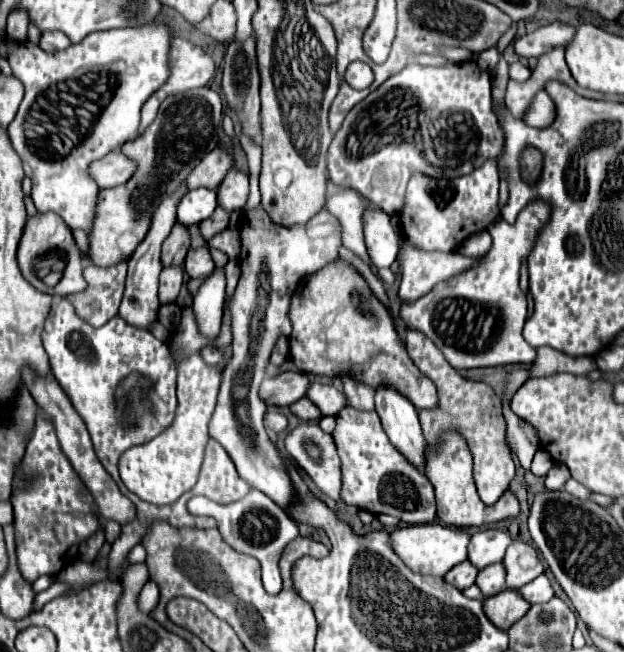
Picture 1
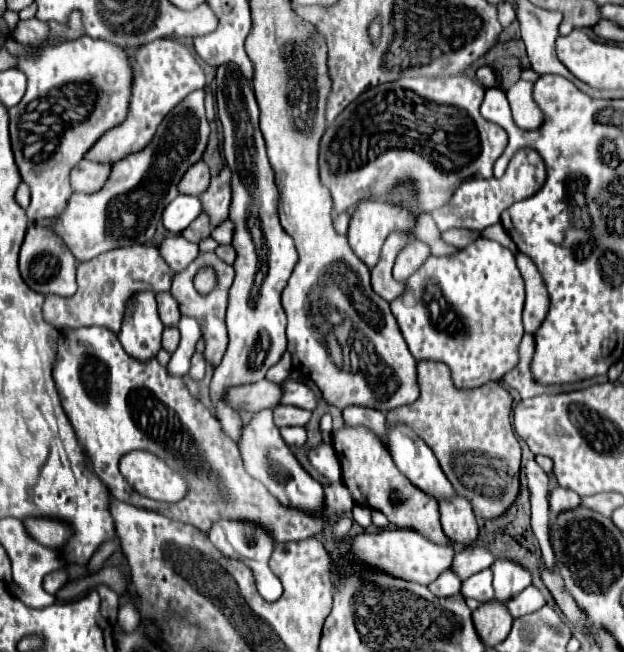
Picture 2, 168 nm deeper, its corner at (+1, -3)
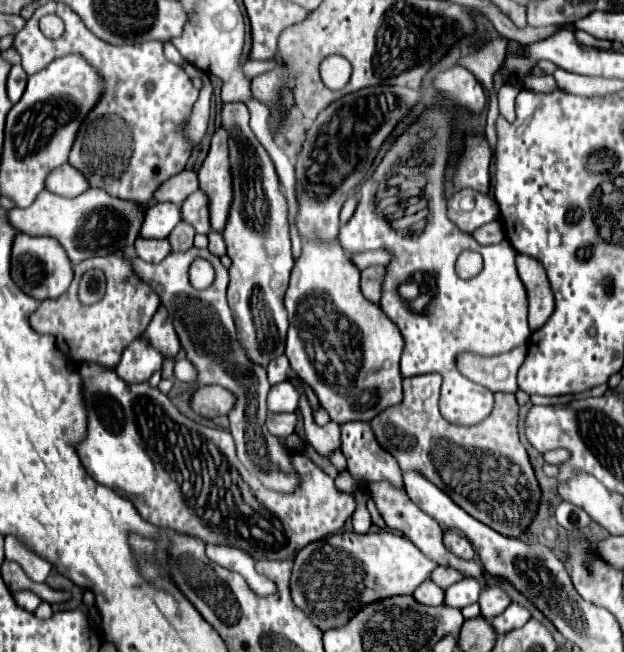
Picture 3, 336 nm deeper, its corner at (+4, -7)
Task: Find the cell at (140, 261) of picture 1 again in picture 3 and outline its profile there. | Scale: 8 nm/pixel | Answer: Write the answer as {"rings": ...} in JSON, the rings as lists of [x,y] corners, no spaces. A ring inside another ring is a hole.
{"rings":[[[140,337],[124,351],[116,373],[122,381],[128,381],[128,385],[144,383],[162,367],[162,361],[162,355]]]}

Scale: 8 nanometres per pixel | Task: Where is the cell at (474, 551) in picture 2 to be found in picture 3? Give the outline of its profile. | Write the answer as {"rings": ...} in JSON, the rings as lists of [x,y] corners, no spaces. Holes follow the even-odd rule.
{"rings":[[[436,567],[434,571],[432,571],[432,577],[430,577],[436,585],[440,585],[442,589],[448,589],[450,585],[454,585],[456,581],[460,581],[460,579],[464,579],[462,577],[462,573],[458,573],[456,569],[452,569],[452,567]]]}

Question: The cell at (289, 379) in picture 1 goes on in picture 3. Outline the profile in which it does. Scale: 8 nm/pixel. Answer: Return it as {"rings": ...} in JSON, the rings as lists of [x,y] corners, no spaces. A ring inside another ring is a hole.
{"rings":[[[218,385],[198,387],[190,397],[190,407],[200,417],[214,419],[218,415],[228,415],[228,411],[234,407],[234,395]]]}

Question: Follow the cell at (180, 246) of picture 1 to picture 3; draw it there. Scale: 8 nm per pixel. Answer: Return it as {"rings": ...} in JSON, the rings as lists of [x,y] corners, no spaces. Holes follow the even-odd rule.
{"rings":[[[112,253],[106,257],[92,257],[74,265],[74,281],[68,287],[68,293],[56,299],[40,301],[38,309],[30,317],[30,325],[38,333],[54,335],[60,349],[68,353],[72,363],[98,363],[106,369],[114,369],[120,361],[122,351],[146,331],[158,307],[160,299],[152,291],[152,287],[144,281],[138,281],[138,277],[132,271],[132,265],[122,253]],[[94,267],[106,273],[108,289],[100,303],[86,307],[78,301],[78,281],[86,269]]]}

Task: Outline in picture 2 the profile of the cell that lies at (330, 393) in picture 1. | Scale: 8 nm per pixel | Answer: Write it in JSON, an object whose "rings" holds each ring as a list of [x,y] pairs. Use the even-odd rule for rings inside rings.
{"rings":[[[287,381],[283,385],[283,399],[281,399],[281,403],[283,405],[295,405],[295,407],[301,407],[301,409],[315,411],[317,409],[317,395],[305,383]]]}

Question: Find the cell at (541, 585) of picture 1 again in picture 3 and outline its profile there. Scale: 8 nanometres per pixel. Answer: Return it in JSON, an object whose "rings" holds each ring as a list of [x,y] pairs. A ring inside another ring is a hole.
{"rings":[[[512,603],[512,605],[508,605],[508,609],[504,613],[494,617],[490,623],[492,623],[496,635],[504,635],[508,631],[514,631],[514,629],[522,627],[528,619],[530,619],[530,613],[524,607]]]}

